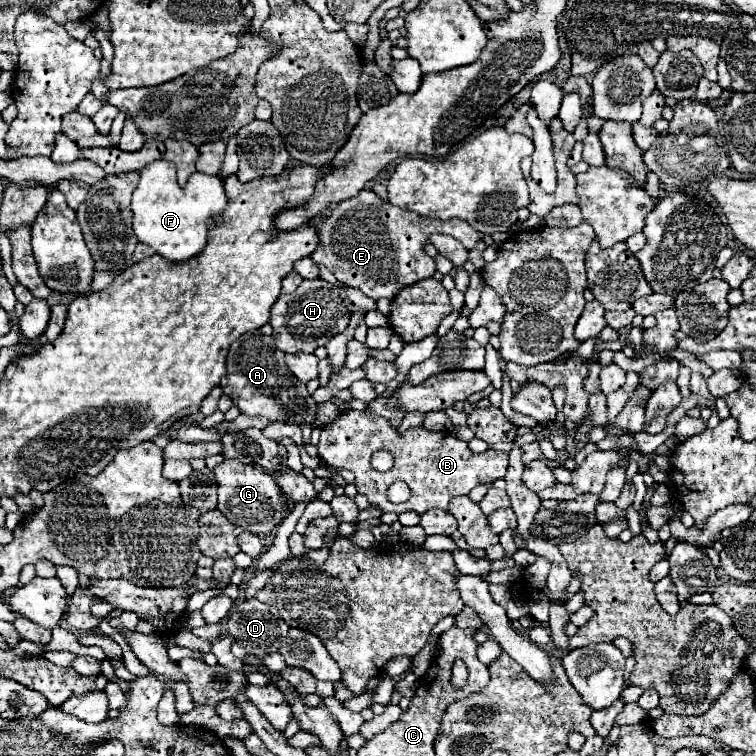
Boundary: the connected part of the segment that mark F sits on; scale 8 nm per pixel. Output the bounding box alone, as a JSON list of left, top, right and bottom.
[132,159,228,261]

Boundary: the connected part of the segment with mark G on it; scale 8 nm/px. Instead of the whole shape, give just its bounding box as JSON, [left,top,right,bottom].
[214,459,290,535]

